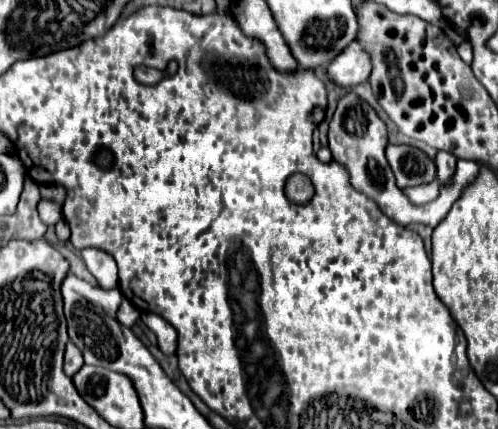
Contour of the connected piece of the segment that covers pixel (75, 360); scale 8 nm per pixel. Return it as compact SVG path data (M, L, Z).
M69 342L69 344L67 344L67 350L65 350L65 374L67 374L67 376L73 376L81 366L83 366L83 356L81 356L81 352Z

